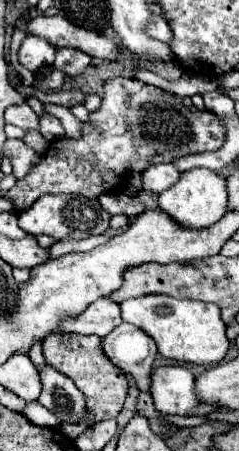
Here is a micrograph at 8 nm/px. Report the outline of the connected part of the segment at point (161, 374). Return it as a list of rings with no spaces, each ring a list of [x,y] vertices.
[[[165,365],[151,371],[151,397],[161,415],[189,417],[199,405],[193,393],[195,377],[187,367]]]

